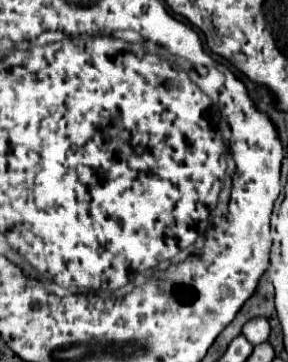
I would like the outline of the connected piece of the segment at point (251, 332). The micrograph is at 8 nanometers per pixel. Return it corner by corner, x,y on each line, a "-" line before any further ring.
256,317
256,319
250,319
244,327
242,327
242,333
248,337
250,343
258,345
262,341
268,339
270,335
270,323
266,317

